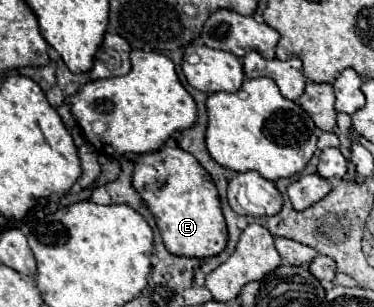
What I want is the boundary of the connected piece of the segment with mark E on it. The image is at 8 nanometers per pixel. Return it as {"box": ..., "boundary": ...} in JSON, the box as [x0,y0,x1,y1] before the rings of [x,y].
{"box":[133,147,227,259],"boundary":[[[163,147],[155,153],[139,155],[133,163],[133,189],[137,189],[155,217],[169,253],[199,259],[219,255],[227,245],[227,225],[217,187],[199,161],[179,147]]]}

